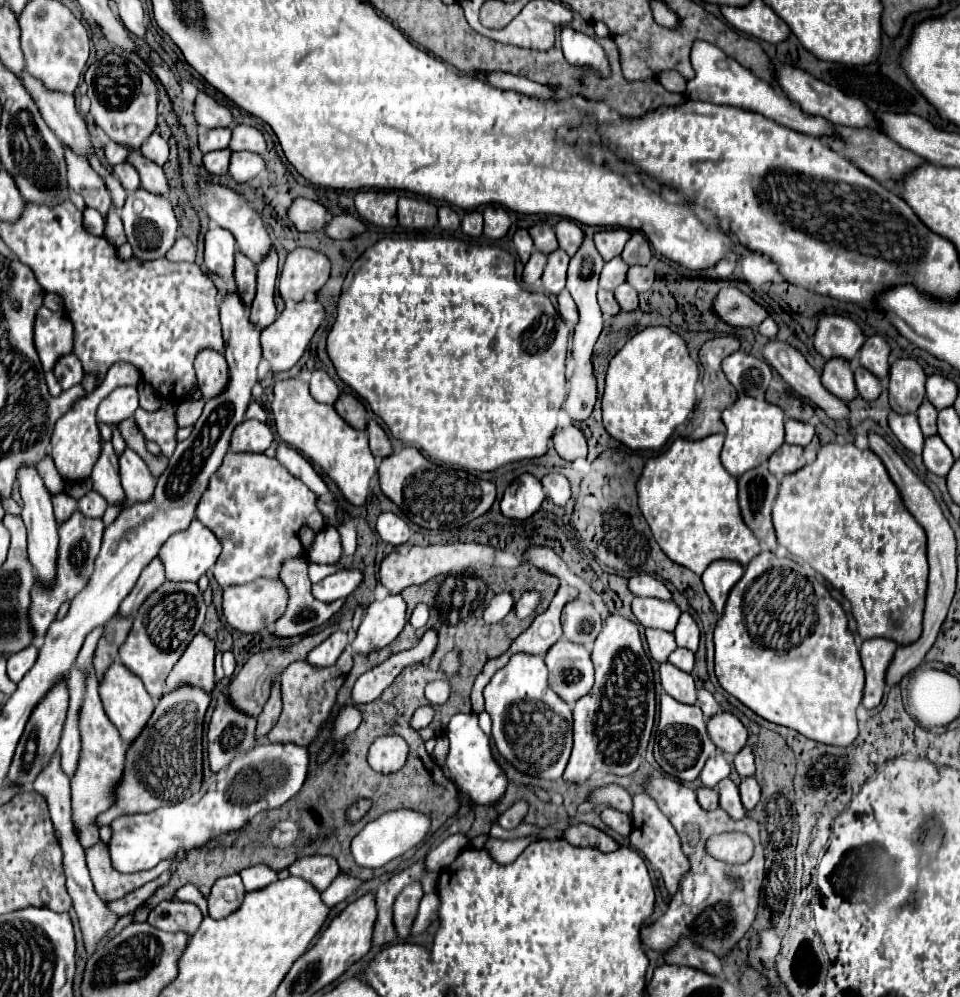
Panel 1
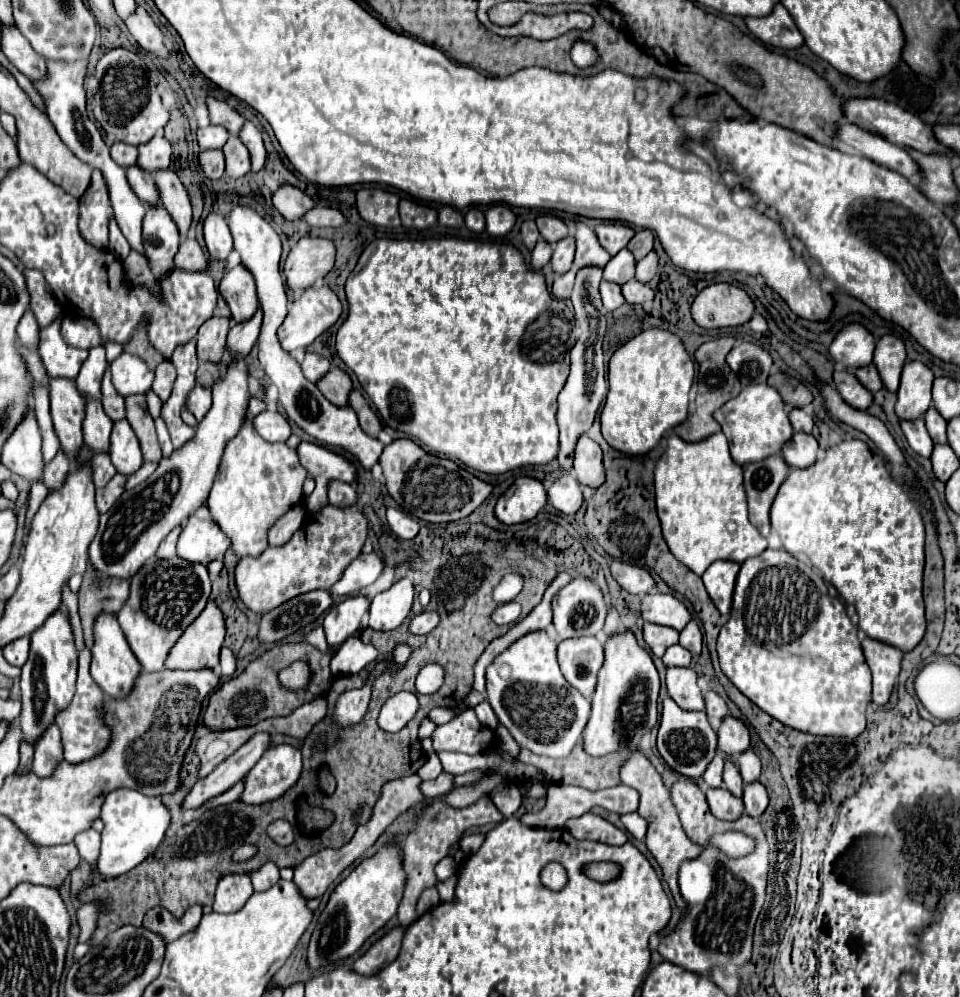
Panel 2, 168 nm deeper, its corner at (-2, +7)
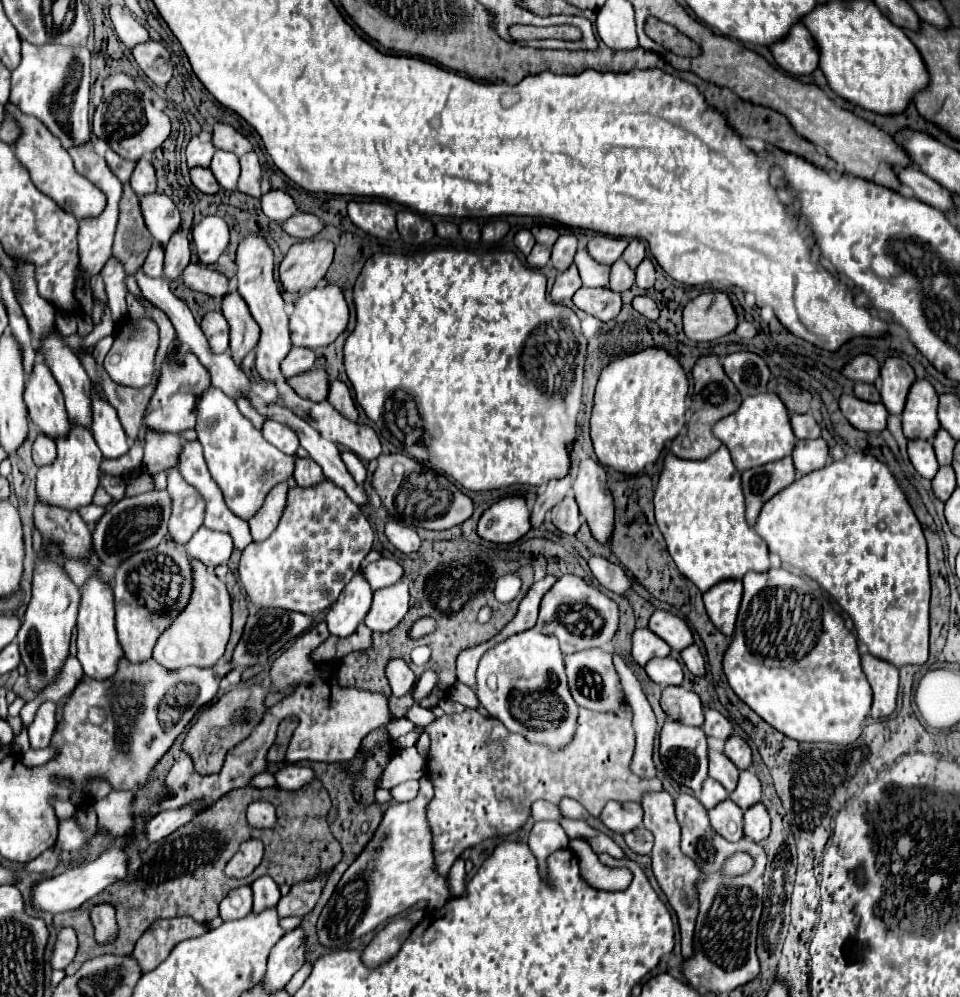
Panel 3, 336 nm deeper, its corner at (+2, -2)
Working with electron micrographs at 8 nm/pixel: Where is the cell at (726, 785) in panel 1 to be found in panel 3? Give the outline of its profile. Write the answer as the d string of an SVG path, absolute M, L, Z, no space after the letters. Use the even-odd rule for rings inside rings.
M709 751L709 777L719 781L727 793L733 793L737 787L739 769L721 751Z

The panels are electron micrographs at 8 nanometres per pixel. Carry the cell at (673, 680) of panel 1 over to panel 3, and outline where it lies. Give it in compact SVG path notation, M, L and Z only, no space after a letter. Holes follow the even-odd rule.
M669 685L661 695L663 711L683 725L703 725L703 705L695 691L679 685Z

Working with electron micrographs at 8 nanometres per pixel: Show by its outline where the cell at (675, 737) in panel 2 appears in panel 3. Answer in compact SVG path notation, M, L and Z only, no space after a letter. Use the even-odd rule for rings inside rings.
M667 717L667 721L663 723L661 735L659 735L659 755L661 755L661 763L665 765L667 773L681 785L693 789L695 793L701 791L703 781L707 779L707 737L703 733L701 727L687 727L681 725L673 719Z

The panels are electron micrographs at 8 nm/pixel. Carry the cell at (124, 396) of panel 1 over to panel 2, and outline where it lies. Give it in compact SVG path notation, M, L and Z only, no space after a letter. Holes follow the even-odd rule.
M123 352L119 358L111 362L111 374L113 374L113 386L121 396L147 392L155 376L155 372L149 370L139 356L127 352Z

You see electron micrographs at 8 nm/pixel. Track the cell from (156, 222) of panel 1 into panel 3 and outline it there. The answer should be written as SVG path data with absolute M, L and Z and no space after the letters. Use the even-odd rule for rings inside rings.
M153 243L143 267L149 277L163 277L163 259L165 259L165 247L161 243Z

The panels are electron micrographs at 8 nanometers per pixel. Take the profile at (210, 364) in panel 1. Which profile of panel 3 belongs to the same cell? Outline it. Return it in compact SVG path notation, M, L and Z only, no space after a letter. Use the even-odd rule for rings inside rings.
M211 311L203 317L201 329L211 345L211 351L225 351L229 347L229 325L221 311Z

